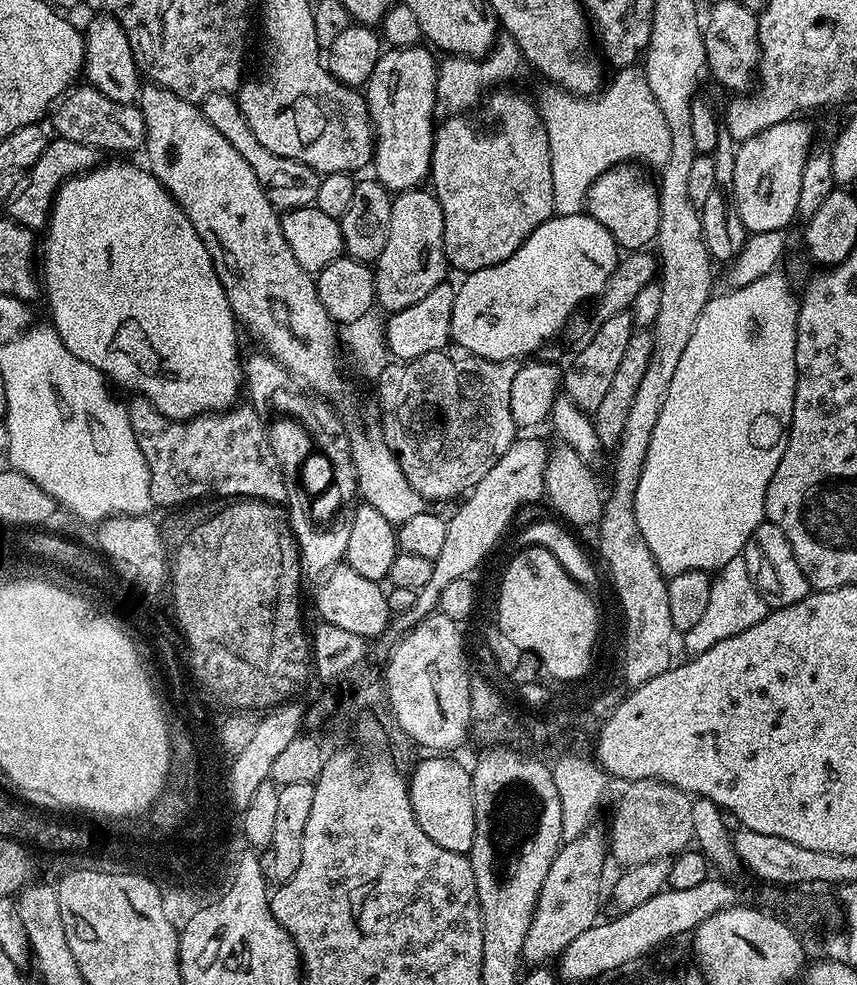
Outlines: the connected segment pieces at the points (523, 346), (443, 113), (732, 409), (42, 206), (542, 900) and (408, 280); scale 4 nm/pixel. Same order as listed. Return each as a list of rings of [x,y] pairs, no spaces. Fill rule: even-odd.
[[[577,214],[574,216],[557,216],[553,215],[552,219],[542,222],[530,234],[530,238],[526,238],[526,242],[522,246],[518,246],[518,250],[514,250],[514,254],[510,254],[510,258],[506,258],[502,262],[498,262],[489,268],[483,268],[477,272],[469,272],[463,277],[464,280],[458,284],[456,288],[456,297],[454,298],[454,310],[450,314],[450,330],[452,331],[450,340],[455,347],[470,350],[470,354],[478,354],[487,360],[511,360],[515,361],[516,356],[524,356],[520,358],[528,358],[531,352],[539,353],[552,339],[563,330],[568,324],[568,319],[576,312],[579,304],[584,304],[587,300],[595,301],[603,292],[606,282],[614,274],[618,263],[618,245],[616,240],[610,234],[610,230],[606,230],[603,219],[592,216],[584,216],[585,214]]]
[[[501,31],[497,35],[495,44],[486,56],[473,58],[445,55],[443,59],[439,61],[436,70],[436,105],[434,106],[434,117],[440,122],[447,120],[450,114],[467,113],[469,111],[467,108],[474,107],[479,102],[480,95],[482,100],[485,93],[495,89],[499,85],[496,84],[499,80],[514,79],[516,71],[519,70],[520,64],[522,65],[520,49],[516,47],[514,38],[510,38],[510,34],[506,31]]]
[[[780,270],[772,271],[748,286],[724,290],[724,293],[713,295],[706,302],[702,314],[698,314],[698,322],[694,322],[694,334],[690,334],[690,342],[678,362],[678,370],[674,370],[674,378],[670,378],[670,390],[666,394],[666,402],[662,402],[662,414],[658,414],[658,426],[654,426],[654,438],[650,438],[650,450],[646,450],[646,462],[642,466],[642,476],[638,478],[638,488],[634,498],[634,510],[638,518],[638,530],[642,530],[642,538],[654,556],[665,577],[671,578],[683,572],[715,573],[730,558],[743,553],[750,534],[760,524],[765,523],[764,495],[766,486],[770,486],[770,478],[774,478],[774,470],[778,470],[778,462],[786,450],[788,441],[788,423],[792,421],[794,410],[794,390],[796,389],[796,314],[797,297],[792,297],[792,288]]]
[[[59,138],[49,139],[46,150],[42,150],[42,158],[38,158],[38,162],[34,162],[34,166],[28,169],[26,175],[23,177],[20,190],[12,197],[6,209],[7,215],[16,223],[21,224],[24,228],[31,228],[33,230],[44,230],[48,226],[48,218],[52,214],[52,201],[56,198],[57,190],[63,186],[71,176],[80,176],[84,172],[89,172],[94,167],[101,163],[101,153],[90,146],[82,146],[78,142],[70,142],[69,140],[62,140]]]
[[[596,822],[589,824],[588,829],[580,836],[567,841],[554,858],[550,874],[546,874],[546,882],[542,884],[542,894],[538,896],[530,930],[526,932],[526,942],[522,942],[522,960],[525,965],[540,966],[548,962],[551,956],[552,959],[559,957],[560,952],[566,950],[566,946],[570,946],[574,938],[578,938],[578,934],[590,930],[590,926],[594,926],[601,919],[600,887],[604,884],[604,856],[606,860],[610,852],[610,840],[605,829],[603,832],[598,825]]]
[[[423,187],[411,188],[392,196],[390,206],[390,234],[386,238],[386,246],[374,265],[376,273],[376,304],[385,308],[385,313],[391,314],[398,310],[406,310],[406,306],[414,306],[430,294],[439,284],[445,283],[450,265],[444,253],[444,219],[442,206],[438,198]]]

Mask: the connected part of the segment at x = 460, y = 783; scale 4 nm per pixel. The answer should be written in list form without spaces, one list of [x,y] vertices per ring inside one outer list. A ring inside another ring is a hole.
[[[432,754],[429,760],[424,760],[408,780],[408,797],[414,810],[414,818],[418,818],[418,826],[426,830],[426,838],[434,838],[438,846],[451,852],[471,853],[476,829],[476,815],[474,814],[474,798],[472,797],[472,774],[467,767],[463,768],[448,754]]]

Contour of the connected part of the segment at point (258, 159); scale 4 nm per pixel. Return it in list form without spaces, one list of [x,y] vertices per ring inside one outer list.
[[[233,93],[210,94],[202,101],[202,111],[206,122],[210,122],[210,126],[214,126],[214,130],[218,130],[218,134],[222,134],[222,138],[226,138],[226,142],[230,142],[230,146],[234,146],[234,150],[238,150],[242,158],[246,158],[246,163],[250,170],[254,170],[266,198],[270,198],[276,209],[286,213],[293,208],[315,205],[321,173],[302,162],[294,162],[294,158],[282,158],[274,154],[274,150],[266,150],[266,146],[258,142],[254,130],[250,130],[250,122],[246,122],[240,109],[240,101]]]

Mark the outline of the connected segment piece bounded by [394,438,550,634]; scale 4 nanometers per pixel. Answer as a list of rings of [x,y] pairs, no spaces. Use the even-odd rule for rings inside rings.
[[[517,438],[510,450],[506,450],[506,454],[502,454],[502,458],[494,462],[494,467],[486,473],[486,478],[475,484],[471,492],[455,505],[456,513],[447,517],[446,539],[442,550],[432,562],[434,574],[430,574],[430,582],[426,582],[426,586],[422,586],[416,593],[414,606],[395,617],[394,628],[396,626],[397,633],[407,632],[437,611],[442,590],[446,590],[446,585],[464,577],[471,577],[471,572],[491,554],[492,547],[503,538],[508,523],[516,516],[516,511],[523,504],[532,504],[544,496],[544,475],[549,451],[549,445],[544,445],[540,440]]]

